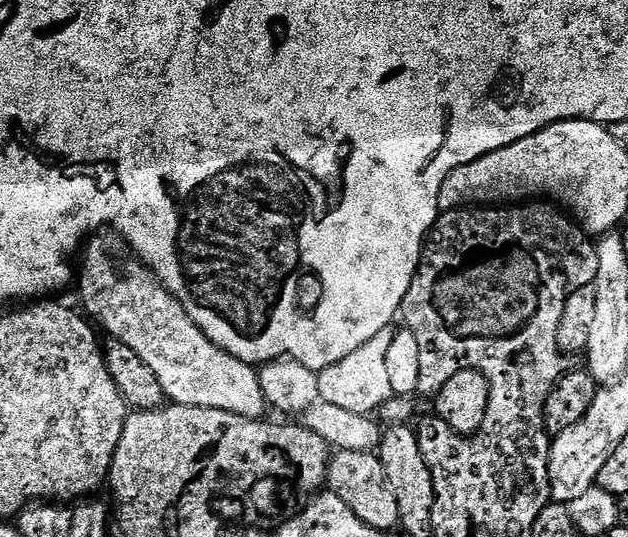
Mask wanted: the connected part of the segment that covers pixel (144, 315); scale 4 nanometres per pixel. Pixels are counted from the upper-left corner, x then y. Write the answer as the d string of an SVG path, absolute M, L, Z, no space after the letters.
M96 233L87 240L86 246L83 248L82 256L84 260L81 261L80 267L78 263L78 283L80 279L80 299L84 302L83 310L101 328L105 327L109 332L107 333L111 338L122 341L126 345L130 345L130 349L134 349L134 353L138 353L138 357L142 357L142 361L146 361L148 368L152 370L157 381L162 385L165 396L173 404L182 407L209 407L210 409L222 409L229 411L235 415L248 415L249 413L260 413L260 410L265 410L266 404L264 402L264 394L262 393L262 385L260 384L260 377L257 368L251 363L244 363L238 357L234 357L230 352L223 351L218 345L214 345L214 341L210 341L210 337L206 337L206 333L200 328L198 324L193 321L186 313L186 309L179 303L177 299L172 296L171 291L164 286L163 283L157 279L156 274L152 272L152 268L147 263L141 261L139 258L134 257L133 252L130 250L128 243L124 241L119 234L116 233Z

